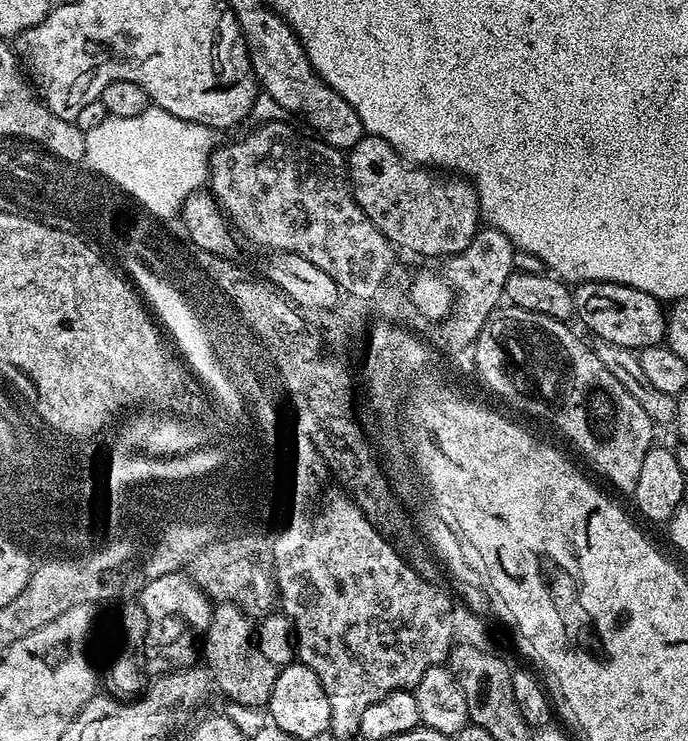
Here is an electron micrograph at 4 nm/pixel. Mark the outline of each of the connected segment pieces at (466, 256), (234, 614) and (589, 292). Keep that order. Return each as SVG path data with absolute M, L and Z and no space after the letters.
M486 226L477 231L466 250L445 261L446 268L442 272L455 296L452 317L445 319L440 327L443 336L450 343L473 343L486 321L501 305L506 279L515 271L513 266L515 251L513 244L501 231Z
M220 602L213 607L210 626L203 629L203 636L204 652L202 648L202 660L204 656L205 662L203 661L203 663L210 673L211 683L215 687L217 684L220 687L221 694L229 701L241 703L242 706L250 708L263 709L267 705L270 694L274 690L278 666L274 662L270 662L270 658L266 658L266 654L260 649L256 641L256 630L253 621L238 605L231 602Z
M585 280L575 285L572 297L576 307L575 319L581 320L605 344L639 350L665 343L668 325L666 308L660 299L649 292L605 280Z

